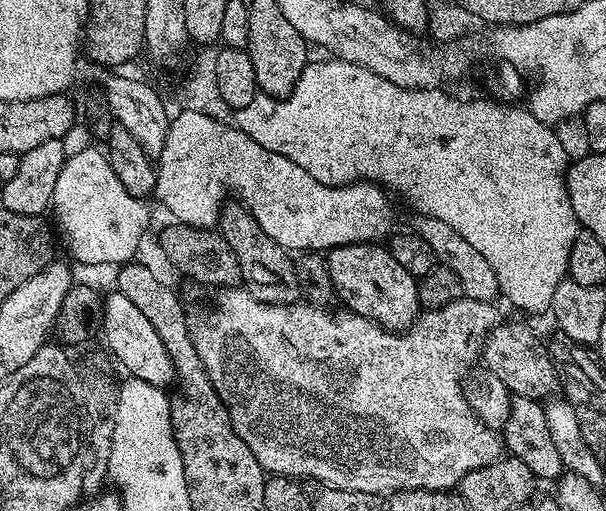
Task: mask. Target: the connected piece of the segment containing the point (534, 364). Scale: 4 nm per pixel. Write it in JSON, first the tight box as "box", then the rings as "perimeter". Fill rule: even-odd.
{"box":[482,321,558,399],"perimeter":[[[512,321],[495,325],[489,329],[482,346],[484,365],[491,376],[499,379],[510,393],[520,397],[548,399],[558,389],[558,365],[548,353],[548,346],[536,338],[536,333],[528,325]]]}

